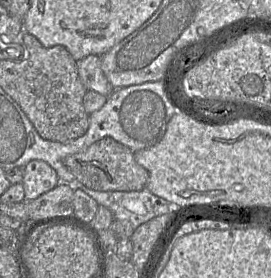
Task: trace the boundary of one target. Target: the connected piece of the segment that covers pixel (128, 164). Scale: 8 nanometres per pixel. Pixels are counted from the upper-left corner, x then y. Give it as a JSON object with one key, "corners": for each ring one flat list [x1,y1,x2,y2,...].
{"corners":[[104,137,86,150,65,157,64,165,78,182,96,191,140,191,146,188,149,178,148,171,136,162,134,152,111,137]]}

